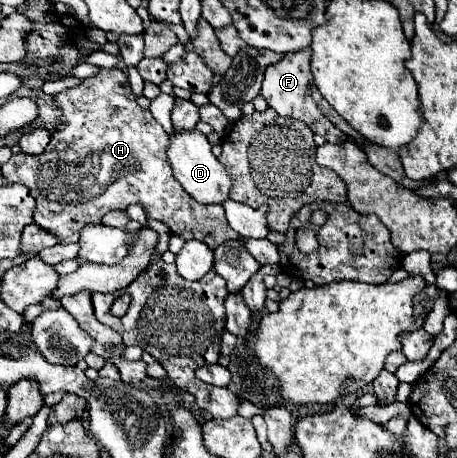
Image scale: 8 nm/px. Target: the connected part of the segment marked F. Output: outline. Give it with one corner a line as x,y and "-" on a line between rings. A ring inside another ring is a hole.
305,48
301,52
293,52
293,54
287,54
283,56
277,64
271,64
267,66
265,70
265,80
263,80
263,86
261,86
261,96
267,100
269,108
273,108
279,116
291,116
291,118
297,118
301,122
305,122
315,134
321,134
327,142
331,144
343,144
347,142
349,138
339,130
335,128
323,114
321,110
317,108
317,104
313,102
311,98
311,84
313,84
313,74
309,70
309,62
311,62
311,48

